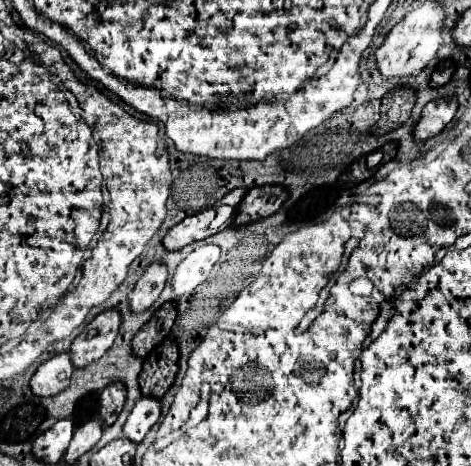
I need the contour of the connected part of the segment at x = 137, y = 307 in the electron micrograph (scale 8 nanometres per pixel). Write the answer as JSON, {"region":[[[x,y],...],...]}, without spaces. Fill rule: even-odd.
{"region":[[[163,261],[151,263],[143,271],[143,275],[137,281],[135,289],[129,293],[131,309],[137,311],[137,313],[149,309],[155,303],[155,299],[159,297],[159,293],[163,291],[165,283],[167,283],[167,267],[165,267],[165,263]]]}

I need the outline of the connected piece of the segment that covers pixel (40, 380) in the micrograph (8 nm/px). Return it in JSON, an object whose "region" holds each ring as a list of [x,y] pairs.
{"region":[[[67,351],[53,355],[51,359],[43,361],[35,375],[31,377],[31,391],[39,397],[49,397],[65,389],[71,381],[75,365]]]}

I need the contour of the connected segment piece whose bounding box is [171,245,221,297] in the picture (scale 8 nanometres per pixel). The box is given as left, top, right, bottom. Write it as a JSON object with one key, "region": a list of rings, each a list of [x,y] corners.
{"region":[[[199,245],[193,253],[189,253],[177,267],[173,275],[173,291],[177,297],[189,295],[195,291],[197,285],[201,285],[207,277],[211,267],[217,263],[221,255],[219,245]]]}

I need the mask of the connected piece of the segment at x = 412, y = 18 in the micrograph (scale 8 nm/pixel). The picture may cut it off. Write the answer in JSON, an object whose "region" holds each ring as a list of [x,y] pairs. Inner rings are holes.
{"region":[[[425,1],[417,9],[409,11],[403,21],[399,21],[385,37],[383,45],[377,49],[377,69],[385,79],[399,79],[407,75],[417,75],[421,69],[435,59],[439,47],[443,45],[443,21],[445,21],[445,3],[443,1]]]}

